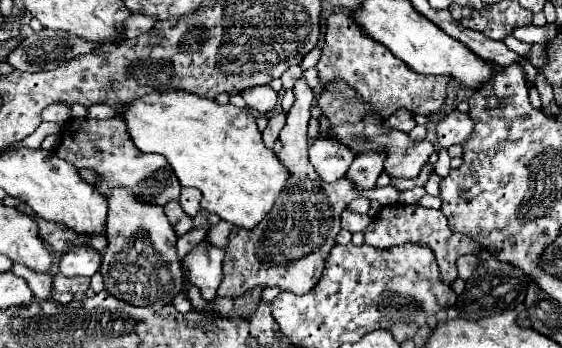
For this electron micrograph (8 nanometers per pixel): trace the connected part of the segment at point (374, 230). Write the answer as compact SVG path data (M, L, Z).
M394 203L394 205L386 205L380 209L380 213L374 217L374 221L368 225L368 229L364 231L366 243L372 247L394 247L394 245L406 245L406 243L420 243L420 245L428 245L438 261L440 267L440 279L446 285L452 285L458 279L456 273L456 259L462 255L480 255L480 245L476 245L476 241L472 241L470 237L462 235L462 233L452 233L446 225L446 217L436 211L436 209L426 209L420 205L402 205L402 203Z

